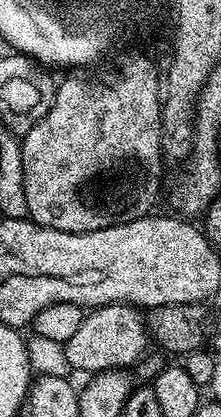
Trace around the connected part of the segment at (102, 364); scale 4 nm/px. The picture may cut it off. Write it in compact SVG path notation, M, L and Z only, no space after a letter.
M100 305L84 316L81 327L63 342L65 359L72 370L80 369L88 375L107 370L126 370L126 365L135 365L143 357L149 343L148 322L134 305Z

